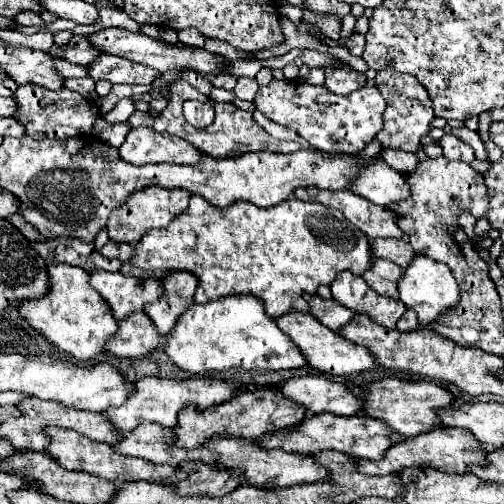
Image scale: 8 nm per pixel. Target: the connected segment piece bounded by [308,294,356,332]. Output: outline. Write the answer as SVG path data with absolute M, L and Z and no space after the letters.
M318 294L310 296L308 302L310 302L310 308L312 308L312 314L314 314L324 326L328 326L328 328L334 330L334 332L340 332L340 330L356 316L354 310L348 310L348 308L340 306L336 300L324 300L324 298L320 298Z

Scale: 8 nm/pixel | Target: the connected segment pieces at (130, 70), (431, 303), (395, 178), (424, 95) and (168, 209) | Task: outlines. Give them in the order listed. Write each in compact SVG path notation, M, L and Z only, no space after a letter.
M100 54L96 62L90 64L88 74L94 80L110 80L112 84L152 84L160 78L160 72L150 66L128 62L110 54Z
M416 256L412 260L412 264L406 268L406 274L398 282L398 292L400 292L400 300L408 308L416 310L420 328L428 328L428 330L432 330L432 326L436 324L436 318L440 318L440 314L446 314L452 306L456 306L460 298L460 286L454 280L450 268L426 256Z
M382 158L374 160L364 170L364 174L360 174L356 182L352 182L350 190L380 206L390 206L402 202L404 198L410 198L408 180L400 172L390 168Z
M396 70L378 72L376 84L380 84L378 90L388 104L386 112L384 112L384 128L376 136L378 142L382 144L382 148L418 152L422 148L420 140L430 134L430 130L432 130L430 124L436 118L436 114L432 110L432 102L428 98L428 92L412 74L402 74Z
M150 186L146 190L140 190L140 192L134 192L124 206L116 208L110 218L108 218L108 234L110 234L110 240L112 242L126 242L126 244L136 244L142 234L146 234L148 230L152 228L164 228L168 226L174 218L178 218L186 208L188 208L188 202L190 202L190 194L186 190L166 190L166 188L160 188L160 186Z

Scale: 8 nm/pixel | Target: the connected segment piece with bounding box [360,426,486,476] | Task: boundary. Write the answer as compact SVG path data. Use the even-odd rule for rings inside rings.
M438 426L426 434L418 434L414 438L396 442L392 448L386 450L384 458L380 460L362 460L360 462L360 472L368 476L376 474L396 474L400 468L436 468L444 472L454 472L454 474L466 474L470 464L486 464L486 450L468 434L464 428L446 428Z

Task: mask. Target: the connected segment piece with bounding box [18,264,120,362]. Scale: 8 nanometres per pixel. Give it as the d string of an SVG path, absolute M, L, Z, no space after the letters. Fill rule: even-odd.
M52 264L48 266L50 274L50 292L40 300L26 300L20 302L20 314L28 320L32 328L42 332L52 344L60 350L72 354L80 362L92 362L98 354L106 352L108 338L116 334L118 320L112 314L112 308L96 290L92 290L88 282L88 272L66 266L66 264Z

